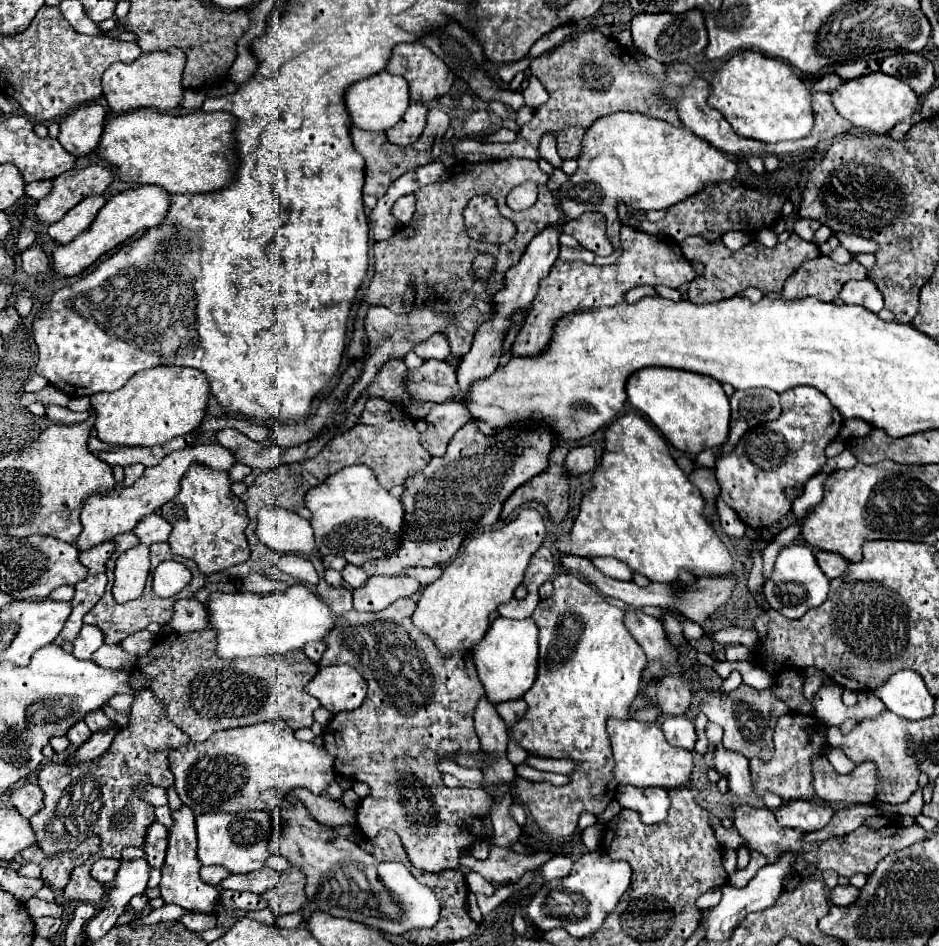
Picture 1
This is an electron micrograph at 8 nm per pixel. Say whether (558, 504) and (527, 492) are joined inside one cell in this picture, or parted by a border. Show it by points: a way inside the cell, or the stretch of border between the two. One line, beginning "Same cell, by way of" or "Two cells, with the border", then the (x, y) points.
Same cell, by way of (545, 494)

